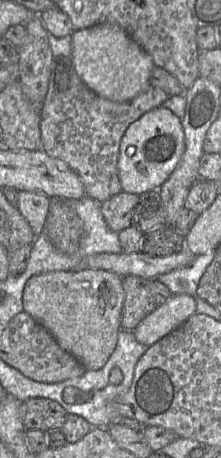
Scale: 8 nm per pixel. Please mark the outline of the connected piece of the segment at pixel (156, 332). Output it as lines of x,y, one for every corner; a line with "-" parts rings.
187,294
172,295
165,303
158,305
133,330
140,343
151,346
161,338
180,327
196,313
196,302

